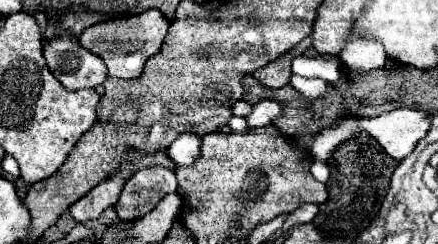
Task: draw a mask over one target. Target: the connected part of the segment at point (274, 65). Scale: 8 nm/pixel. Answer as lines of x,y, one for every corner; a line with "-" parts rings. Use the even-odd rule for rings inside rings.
311,37
303,39
303,41
297,43
289,53
283,53
279,59
271,61
269,65
257,69
257,71
253,73
253,77
255,77
261,85
265,85
265,87
269,87
269,89
285,87
285,85
289,83
289,77
291,77
291,61
293,61
295,57
303,55
307,47
311,47

